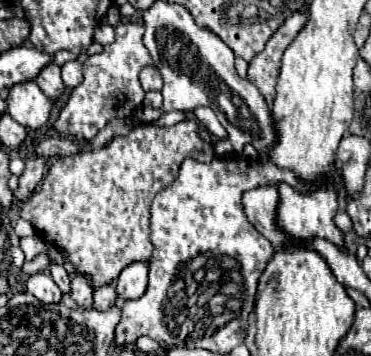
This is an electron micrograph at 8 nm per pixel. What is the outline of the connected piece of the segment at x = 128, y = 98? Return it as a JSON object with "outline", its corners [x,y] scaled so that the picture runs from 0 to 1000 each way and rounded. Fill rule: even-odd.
{"outline":[[[329,62],[313,73],[313,112],[291,129],[280,129],[275,152],[259,152],[259,157],[237,157],[237,169],[226,174],[226,225],[216,242],[205,242],[194,258],[189,258],[189,275],[178,287],[178,298],[162,309],[162,326],[151,331],[146,343],[146,360],[151,371],[162,376],[183,376],[194,382],[199,393],[210,399],[237,399],[248,393],[302,331],[340,331],[329,326],[329,292],[372,292],[383,287],[388,275],[388,253],[372,230],[372,208],[383,191],[394,191],[399,180],[410,185],[410,157],[399,152],[394,129],[383,124],[383,101],[388,101],[388,67],[383,62]]]}

